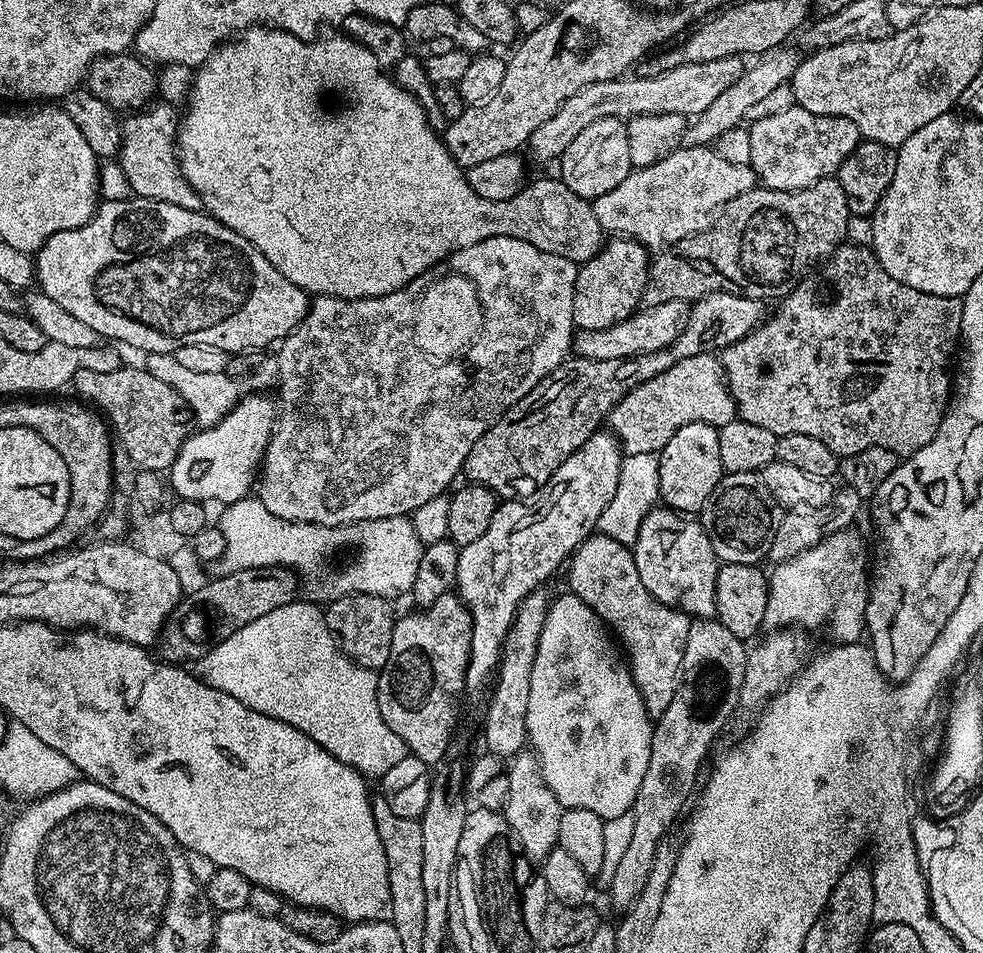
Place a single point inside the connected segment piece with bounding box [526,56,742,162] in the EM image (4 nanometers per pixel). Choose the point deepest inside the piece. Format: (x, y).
(687, 90)

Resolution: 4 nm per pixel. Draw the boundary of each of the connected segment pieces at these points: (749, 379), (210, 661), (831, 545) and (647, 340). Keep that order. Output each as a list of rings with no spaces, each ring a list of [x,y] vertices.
[[[848,242],[848,252],[840,252],[840,268],[844,268],[844,296],[839,303],[827,304],[820,308],[820,304],[812,304],[812,297],[818,292],[810,286],[800,288],[796,296],[785,296],[779,301],[780,309],[769,315],[763,324],[758,325],[753,332],[746,334],[738,342],[729,345],[719,353],[718,359],[724,369],[724,378],[728,381],[728,388],[736,403],[739,419],[754,422],[754,426],[763,426],[776,437],[786,434],[810,434],[810,438],[818,438],[818,442],[826,442],[830,450],[841,458],[850,454],[858,454],[858,450],[866,450],[873,446],[882,446],[882,450],[890,450],[898,458],[912,456],[926,442],[938,434],[938,426],[942,422],[944,413],[948,410],[950,397],[954,391],[954,364],[952,355],[957,355],[958,345],[961,343],[960,327],[962,326],[962,300],[958,296],[939,296],[926,294],[922,290],[914,290],[886,274],[880,272],[882,265],[876,261],[876,253],[871,247],[860,247],[859,244]]]
[[[296,607],[270,610],[242,630],[234,630],[230,638],[195,661],[195,675],[206,686],[238,698],[242,706],[302,730],[361,776],[384,776],[400,760],[402,745],[382,722],[378,710],[379,675],[354,662],[338,647],[334,634],[324,624],[323,611]]]
[[[855,527],[843,528],[841,532],[832,532],[822,542],[802,550],[789,560],[779,561],[768,576],[768,601],[764,614],[763,627],[768,630],[779,630],[795,626],[800,630],[820,628],[825,624],[833,641],[841,644],[855,644],[865,635],[866,602],[868,601],[868,582],[870,579],[870,548],[855,532]]]
[[[667,300],[653,308],[637,310],[606,330],[577,331],[574,336],[575,355],[586,360],[621,360],[627,356],[641,356],[668,348],[684,327],[689,311],[689,305],[685,301]]]

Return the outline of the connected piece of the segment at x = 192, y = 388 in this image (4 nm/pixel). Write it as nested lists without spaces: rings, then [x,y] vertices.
[[[150,352],[145,355],[144,367],[152,373],[154,378],[161,379],[172,389],[178,390],[180,396],[187,402],[189,411],[192,412],[197,425],[200,428],[209,428],[211,424],[216,424],[225,417],[226,413],[232,409],[239,400],[243,399],[246,390],[250,392],[262,392],[266,387],[277,383],[279,376],[277,355],[265,355],[256,370],[243,382],[239,377],[232,377],[227,372],[197,373],[195,370],[187,369],[186,366],[179,365],[175,353]]]

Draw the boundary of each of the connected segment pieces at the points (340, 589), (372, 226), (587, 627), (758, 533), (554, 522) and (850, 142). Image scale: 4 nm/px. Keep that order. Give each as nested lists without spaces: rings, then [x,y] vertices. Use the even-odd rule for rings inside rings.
[[[254,496],[225,505],[221,512],[218,527],[226,539],[226,550],[222,558],[210,566],[213,577],[246,569],[291,568],[299,575],[311,577],[310,596],[323,602],[331,602],[352,593],[374,594],[375,597],[395,600],[411,593],[414,586],[422,545],[414,534],[414,526],[408,516],[361,520],[356,524],[326,527],[278,519]],[[344,548],[357,551],[346,570],[321,574],[331,556]]]
[[[271,26],[245,28],[242,34],[221,44],[207,64],[201,64],[195,69],[192,91],[188,93],[186,107],[183,109],[185,112],[182,112],[178,120],[180,169],[186,182],[190,182],[192,189],[200,195],[203,211],[230,230],[242,234],[246,242],[253,244],[276,267],[278,274],[290,278],[294,286],[313,297],[337,296],[343,300],[357,300],[396,292],[458,250],[495,236],[509,236],[530,242],[530,246],[538,246],[538,250],[546,250],[546,254],[558,254],[578,266],[594,258],[594,254],[598,254],[604,247],[606,233],[598,222],[591,203],[574,194],[574,190],[570,190],[570,186],[566,186],[559,178],[525,183],[520,192],[509,200],[490,202],[490,198],[474,194],[474,190],[470,190],[465,169],[450,155],[438,132],[428,125],[431,124],[430,118],[422,106],[409,92],[398,87],[395,79],[380,67],[378,58],[374,58],[366,46],[351,36],[323,36],[300,40],[294,34]]]
[[[567,590],[561,592],[561,596],[557,600],[555,597],[549,603],[546,622],[542,626],[542,634],[538,638],[538,646],[530,670],[530,696],[526,702],[524,722],[527,732],[526,740],[535,755],[536,761],[540,763],[542,778],[546,782],[546,786],[550,786],[550,790],[554,790],[554,798],[558,798],[560,805],[564,809],[594,810],[594,814],[598,814],[606,821],[631,812],[634,798],[638,798],[638,786],[642,786],[642,777],[646,774],[646,765],[650,762],[650,742],[652,741],[654,720],[653,717],[649,716],[646,706],[642,702],[640,691],[634,686],[628,665],[622,659],[621,653],[618,651],[604,621],[600,619],[598,614],[594,614],[594,610],[590,610],[590,606],[586,606],[586,602],[582,602],[582,598],[578,598],[573,592]]]
[[[730,472],[714,486],[714,494],[706,498],[698,513],[700,525],[714,546],[717,561],[726,564],[761,563],[767,557],[776,533],[778,505],[770,490],[755,472]]]
[[[598,430],[534,494],[523,498],[508,498],[497,507],[486,534],[470,546],[460,548],[458,558],[455,591],[460,591],[459,599],[468,613],[472,615],[472,633],[470,634],[470,658],[464,674],[464,692],[478,692],[484,686],[484,680],[491,679],[500,662],[500,647],[506,634],[512,629],[512,619],[518,606],[531,592],[537,591],[544,583],[565,567],[566,561],[576,551],[576,547],[597,531],[597,524],[614,497],[618,485],[619,468],[622,459],[620,442],[611,431]]]
[[[793,106],[768,118],[758,118],[747,125],[750,136],[750,164],[757,181],[774,190],[802,190],[827,176],[835,177],[842,162],[862,141],[858,126],[850,118],[810,114]]]

